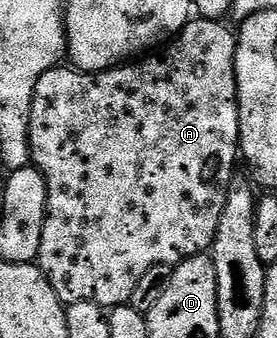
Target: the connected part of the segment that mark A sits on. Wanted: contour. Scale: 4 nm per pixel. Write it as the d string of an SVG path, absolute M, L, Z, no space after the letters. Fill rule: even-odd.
M192 18L180 30L178 36L174 37L173 42L146 58L124 62L116 67L106 68L104 72L80 72L71 66L56 66L41 74L29 114L31 164L43 175L47 187L47 217L41 230L41 250L37 263L49 286L53 286L57 298L62 300L64 305L93 302L104 310L126 305L137 286L137 281L148 270L153 270L153 266L180 264L190 256L206 253L214 244L217 222L221 222L221 214L225 210L227 189L231 187L232 179L236 175L235 156L237 160L240 155L239 91L235 77L237 36L225 25L226 23L217 20Z

